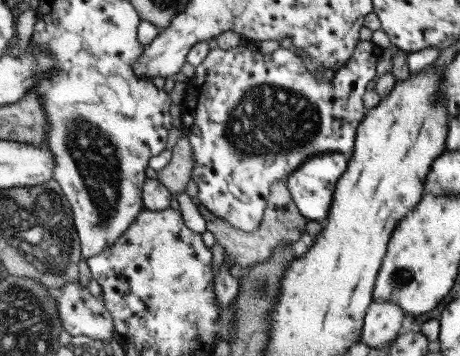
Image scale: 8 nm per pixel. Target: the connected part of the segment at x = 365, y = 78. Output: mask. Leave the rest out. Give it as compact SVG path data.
M370 40L359 41L352 52L352 55L346 60L346 63L339 67L336 72L331 73L327 78L314 76L310 74L302 58L292 49L277 48L271 53L264 53L260 48L250 51L246 46L236 46L230 49L218 49L212 47L208 50L206 57L194 66L194 75L190 77L190 81L186 83L183 102L179 104L181 117L181 133L188 139L192 148L194 158L194 167L190 179L197 185L197 198L208 212L212 215L224 220L226 224L236 227L239 231L254 231L260 219L262 218L264 208L266 207L266 198L269 194L270 184L278 180L284 181L287 175L297 168L306 159L312 158L313 154L321 154L322 152L335 151L342 153L351 153L355 138L357 125L362 121L366 109L362 106L362 94L373 84L377 74L375 73L375 63L378 59L380 49L378 49Z

